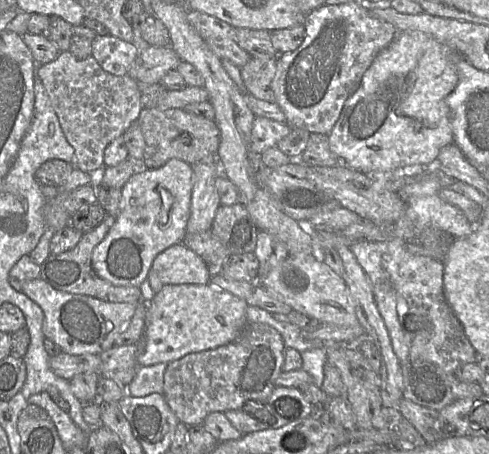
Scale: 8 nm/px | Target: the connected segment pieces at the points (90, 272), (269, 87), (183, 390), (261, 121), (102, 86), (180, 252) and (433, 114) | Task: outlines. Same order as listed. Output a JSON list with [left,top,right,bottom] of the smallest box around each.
[[40,215,142,303],[241,56,278,102],[162,322,285,428],[250,117,290,158],[37,51,143,175],[151,244,211,284],[328,32,464,175]]

